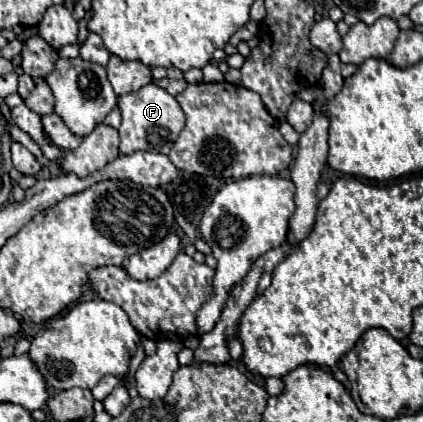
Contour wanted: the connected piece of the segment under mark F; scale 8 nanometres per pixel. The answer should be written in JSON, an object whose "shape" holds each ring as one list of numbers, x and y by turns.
{"shape":[[155,83,145,85,137,93,127,93,125,97,119,97,119,109,123,115,119,127,119,135,121,135,119,153,123,155,129,155,139,149,167,155,173,143,177,141,181,129,185,127,185,113,181,105,177,105,177,99]]}

